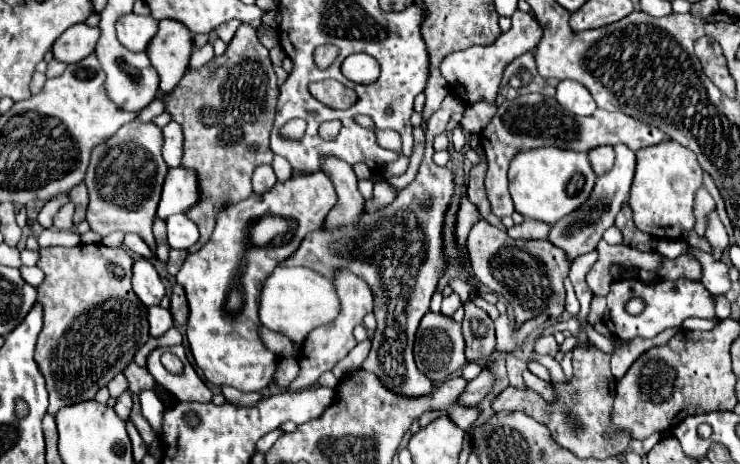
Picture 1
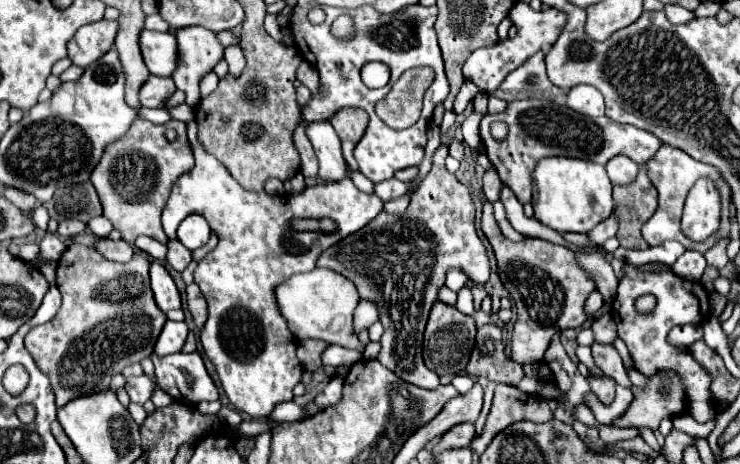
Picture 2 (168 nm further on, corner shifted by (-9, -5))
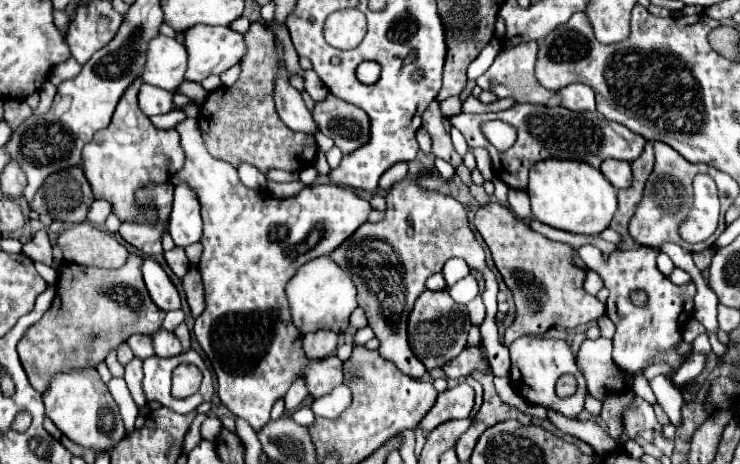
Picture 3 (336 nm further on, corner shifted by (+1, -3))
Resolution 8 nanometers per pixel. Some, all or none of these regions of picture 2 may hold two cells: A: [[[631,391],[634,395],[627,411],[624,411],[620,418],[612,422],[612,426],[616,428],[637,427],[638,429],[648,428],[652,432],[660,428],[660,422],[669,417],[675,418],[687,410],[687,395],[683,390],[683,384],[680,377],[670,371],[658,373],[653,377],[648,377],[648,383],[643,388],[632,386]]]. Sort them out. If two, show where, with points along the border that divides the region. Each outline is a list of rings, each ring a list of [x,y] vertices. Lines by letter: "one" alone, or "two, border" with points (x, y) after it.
A: one

